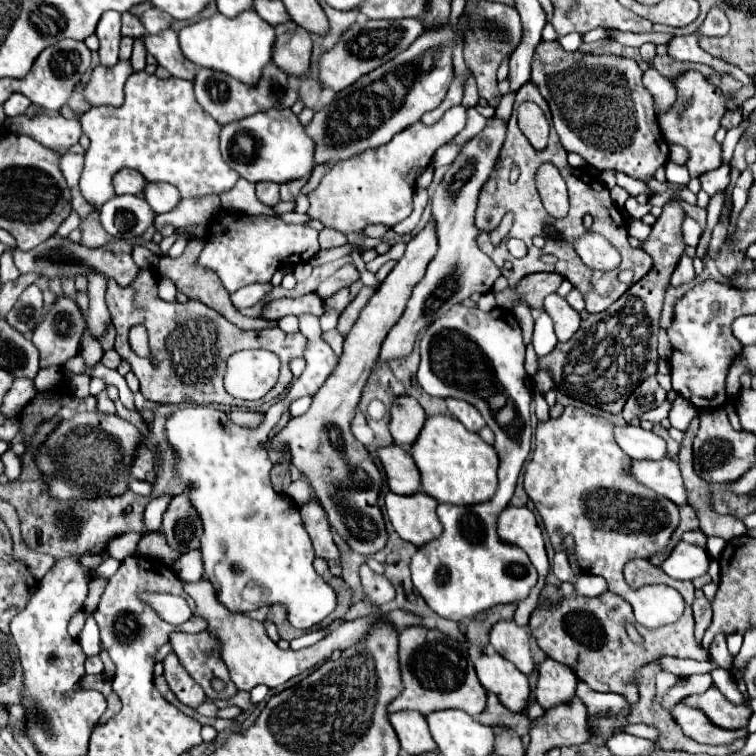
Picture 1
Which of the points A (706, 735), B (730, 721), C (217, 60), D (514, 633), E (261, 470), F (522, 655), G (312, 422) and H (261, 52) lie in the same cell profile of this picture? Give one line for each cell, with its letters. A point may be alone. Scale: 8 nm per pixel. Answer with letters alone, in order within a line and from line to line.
A
B
C H
D F
E
G

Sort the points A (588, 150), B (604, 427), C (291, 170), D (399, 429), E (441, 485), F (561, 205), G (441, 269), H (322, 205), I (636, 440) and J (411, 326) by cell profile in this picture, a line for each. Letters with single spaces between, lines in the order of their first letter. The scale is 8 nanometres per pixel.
A
B
C
D
E
F
G J
H
I

